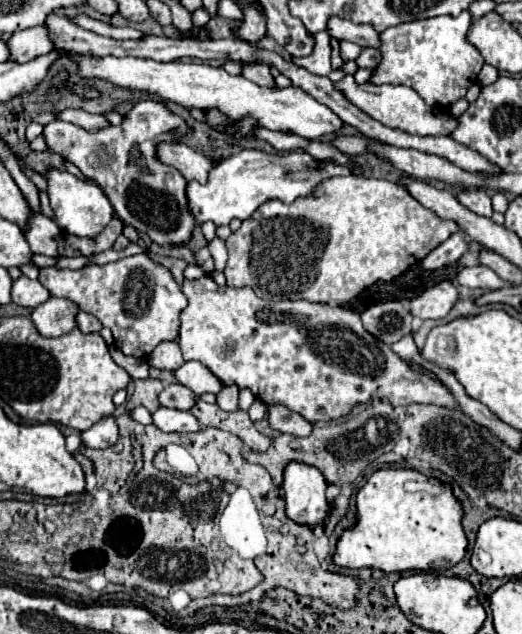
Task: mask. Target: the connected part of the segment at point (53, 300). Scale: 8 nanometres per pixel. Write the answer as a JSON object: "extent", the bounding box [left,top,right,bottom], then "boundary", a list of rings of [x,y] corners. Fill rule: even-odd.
{"extent":[30,296,78,338],"boundary":[[[50,296],[44,304],[32,310],[30,320],[44,338],[54,338],[54,336],[62,336],[76,328],[74,310],[78,310],[74,302],[66,298]]]}

